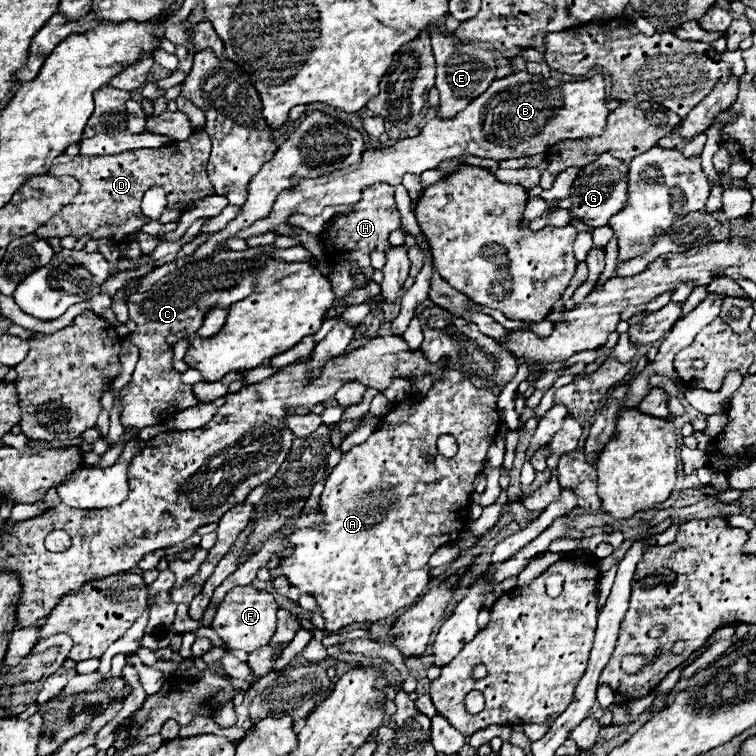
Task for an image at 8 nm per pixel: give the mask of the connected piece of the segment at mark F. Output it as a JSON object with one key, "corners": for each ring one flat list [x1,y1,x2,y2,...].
{"corners":[[233,587,233,591,229,591,223,603,219,605,211,629,221,637,225,647,231,651,241,649,251,653,261,645,267,645,277,629,277,603,273,593,255,587]]}

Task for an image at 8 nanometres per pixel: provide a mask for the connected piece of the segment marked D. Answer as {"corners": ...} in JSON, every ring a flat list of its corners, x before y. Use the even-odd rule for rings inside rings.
{"corners":[[201,129,201,131,193,131,191,137,187,137,185,141,175,141,159,149,133,149,133,151,123,151,119,155,103,155,103,157,83,157,83,155,59,157,51,165,49,173,73,175,81,183,81,189,73,199,73,203,65,205,35,233,43,239,65,237,65,235,79,237,87,233,93,239,107,237,113,243,121,243,125,241,127,235,149,223,149,217,141,213,141,197,153,185,161,185,167,191,169,205,159,217,159,221,171,223,181,215,181,209,187,209,195,201,215,193,205,169,209,151,211,151,211,139]]}

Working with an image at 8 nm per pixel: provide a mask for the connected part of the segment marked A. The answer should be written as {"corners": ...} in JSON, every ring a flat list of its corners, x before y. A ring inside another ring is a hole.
{"corners":[[445,369,443,375,439,379,433,381,433,387,427,391,427,395,423,395,421,399,413,399,413,397,407,397,399,403,393,405,393,409,381,419,381,425,369,435,369,439,361,445,355,445,351,447,347,453,343,453,339,465,331,471,327,483,325,483,325,489,321,493,321,511,325,515,325,527,323,531,317,531,317,529,303,529,303,531,295,531,295,535,291,535,291,545,293,545,293,555,285,557,281,563,279,563,279,569,273,569,271,571,271,577,277,577,277,575,285,575,289,579,291,585,297,585,303,593,311,593,321,611,323,611,323,619,325,619,325,627,327,631,337,631,345,625,351,625,351,623,365,623,365,621,377,621,377,619,383,619,403,607,409,607,415,603,415,599,419,595,425,593,427,589,427,583,429,583,429,567,427,567,427,561,429,557,441,547,441,545,447,545,447,543,453,543,457,539,457,535,465,529,467,525,467,507,469,507,469,497,473,493,473,479,477,477,477,473,481,473,483,469,483,463,485,463,485,457,487,457,487,449,489,445,493,443,495,439,495,433,499,429,499,411,497,411,497,395,501,393,501,385,495,385,491,389,475,389,475,387,469,387,469,381,463,377,463,373,459,371,453,371,453,369],[443,433,451,433,455,439,457,439,457,445,459,445,459,451,453,459,447,459,443,455,439,455,437,447,435,447,435,441,439,435]]}

